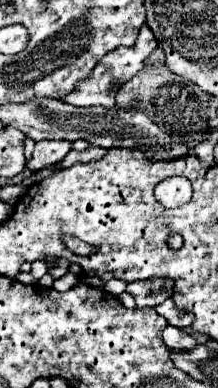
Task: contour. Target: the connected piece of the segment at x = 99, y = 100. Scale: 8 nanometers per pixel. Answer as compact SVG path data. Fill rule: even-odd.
M143 25L143 33L137 37L133 47L119 47L119 49L111 51L103 61L99 61L99 65L93 71L95 71L95 75L101 75L101 77L89 77L87 89L85 89L85 81L79 81L75 91L71 95L65 95L61 101L63 103L73 103L73 105L83 105L83 107L85 105L87 107L89 105L115 107L115 93L117 93L117 89L139 72L139 69L143 67L143 61L153 53L155 47L157 47L157 41L155 41L151 29L147 29L147 25ZM89 85L91 85L91 89L89 89Z

